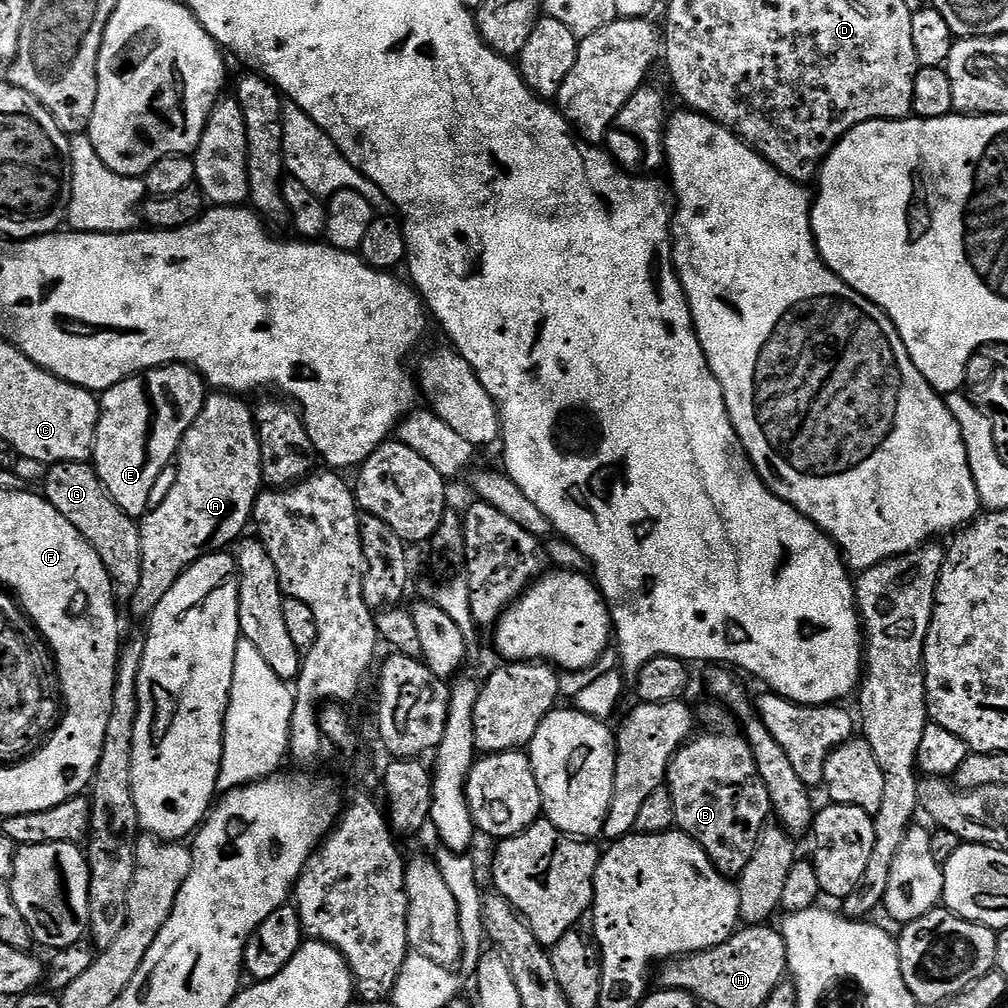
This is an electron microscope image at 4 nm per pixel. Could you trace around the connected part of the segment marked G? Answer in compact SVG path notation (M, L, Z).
M62 462L53 464L47 469L48 477L44 480L42 495L49 500L94 546L98 558L102 558L102 566L106 566L106 574L112 580L112 591L118 597L119 603L131 605L132 597L138 590L138 582L142 582L142 538L139 523L133 517L127 516L110 498L108 491L102 486L95 467L88 462Z

